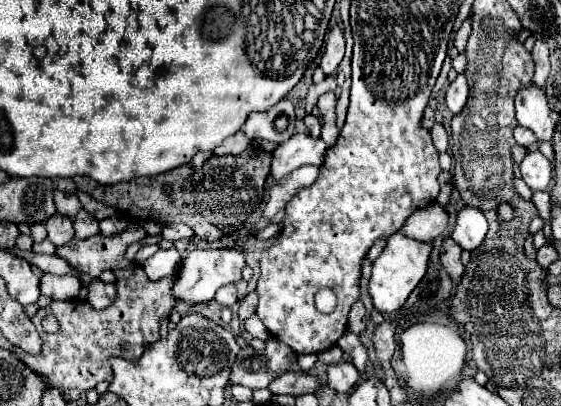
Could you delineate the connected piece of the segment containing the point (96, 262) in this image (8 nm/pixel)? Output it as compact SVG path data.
M129 227L125 233L103 237L95 235L93 239L71 239L67 245L57 247L57 255L65 259L77 273L99 277L105 269L129 267L125 261L125 249L133 243L147 237L143 227Z

